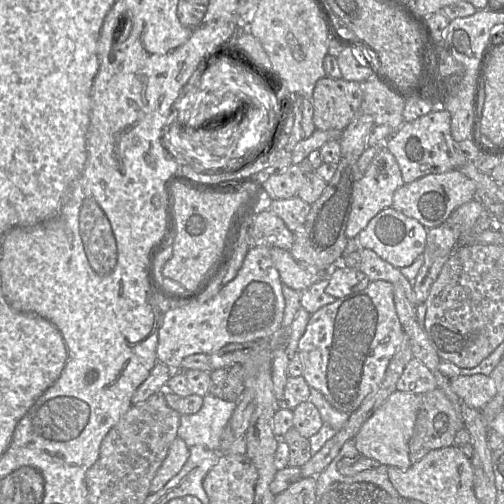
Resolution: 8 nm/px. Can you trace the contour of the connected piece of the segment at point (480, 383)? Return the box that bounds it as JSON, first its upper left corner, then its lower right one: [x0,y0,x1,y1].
[450,375,496,410]

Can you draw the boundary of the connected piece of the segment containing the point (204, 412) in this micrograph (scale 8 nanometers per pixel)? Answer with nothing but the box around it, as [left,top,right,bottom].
[177,394,237,451]

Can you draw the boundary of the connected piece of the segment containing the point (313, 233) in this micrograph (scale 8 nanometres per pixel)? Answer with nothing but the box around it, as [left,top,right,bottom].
[290,156,364,271]

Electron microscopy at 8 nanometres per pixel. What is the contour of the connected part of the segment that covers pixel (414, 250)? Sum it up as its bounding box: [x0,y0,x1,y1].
[358,207,428,268]

